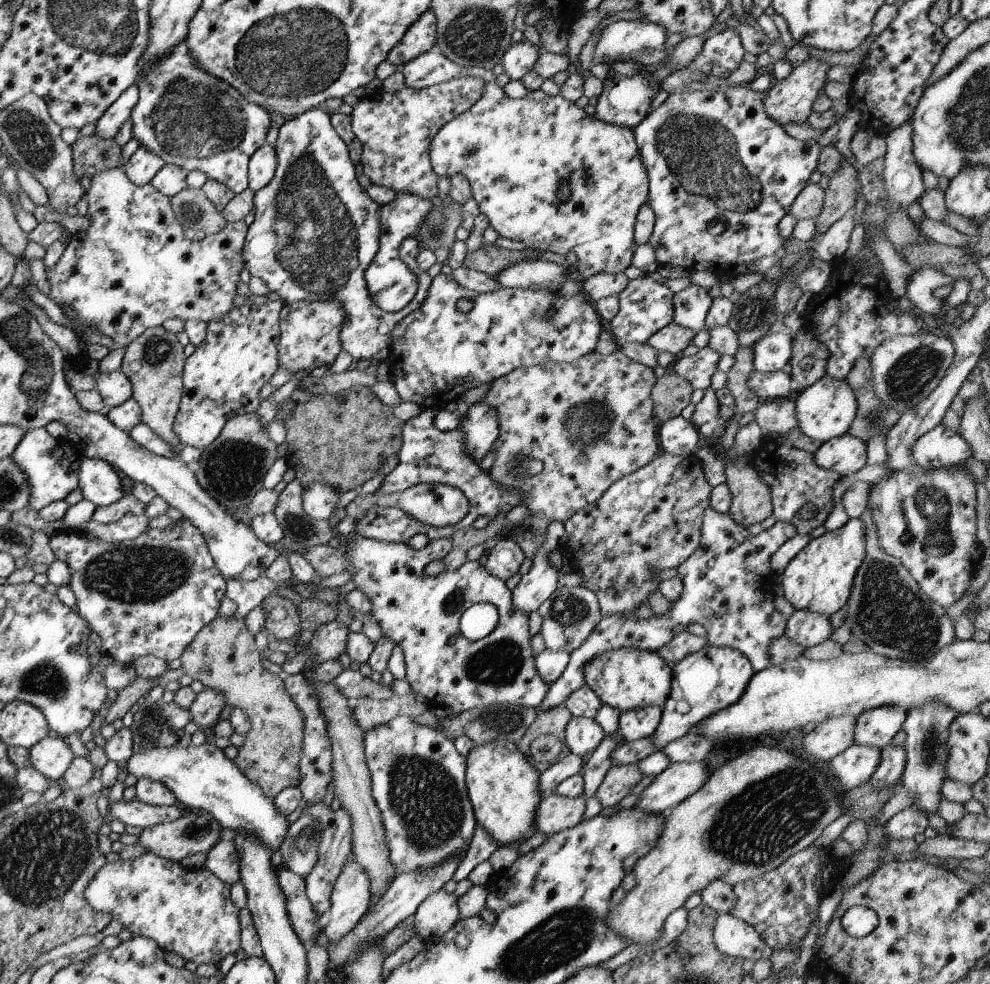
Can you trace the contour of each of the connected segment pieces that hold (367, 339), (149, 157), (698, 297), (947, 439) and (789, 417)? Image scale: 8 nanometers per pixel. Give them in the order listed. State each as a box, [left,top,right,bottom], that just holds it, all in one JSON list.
[[241,105,432,362],[121,146,164,186],[672,284,711,332],[911,423,971,470],[754,395,798,435]]

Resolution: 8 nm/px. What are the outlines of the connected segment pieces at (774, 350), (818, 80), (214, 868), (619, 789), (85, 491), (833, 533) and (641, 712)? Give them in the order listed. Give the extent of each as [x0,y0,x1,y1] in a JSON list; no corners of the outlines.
[[751,333,791,372],[763,56,827,127],[204,840,239,884],[595,762,641,806],[77,456,123,507],[783,518,865,617],[618,706,661,741]]

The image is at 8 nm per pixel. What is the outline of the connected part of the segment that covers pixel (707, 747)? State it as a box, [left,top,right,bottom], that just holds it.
[662,731,712,762]

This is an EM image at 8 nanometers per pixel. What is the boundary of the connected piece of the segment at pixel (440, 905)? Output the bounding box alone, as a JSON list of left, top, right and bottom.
[413,888,459,941]

